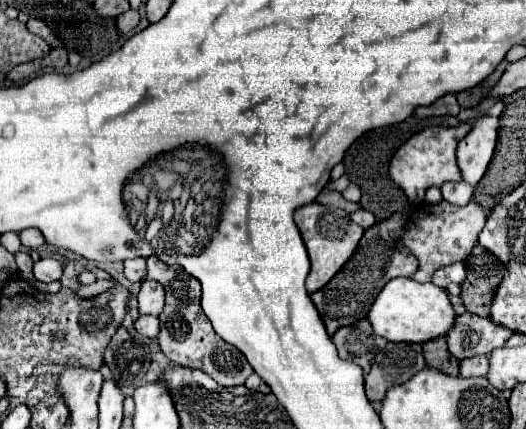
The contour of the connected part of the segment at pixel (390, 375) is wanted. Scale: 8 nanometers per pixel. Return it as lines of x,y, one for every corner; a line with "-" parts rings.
389,342
365,376
365,390
369,400
383,400
385,390
395,384
407,382
415,372
425,368
425,358
421,344
395,344

